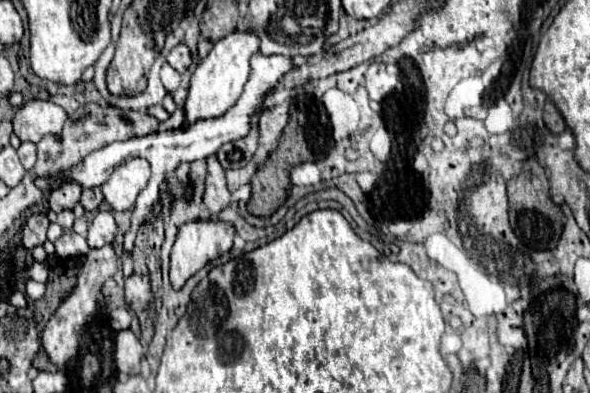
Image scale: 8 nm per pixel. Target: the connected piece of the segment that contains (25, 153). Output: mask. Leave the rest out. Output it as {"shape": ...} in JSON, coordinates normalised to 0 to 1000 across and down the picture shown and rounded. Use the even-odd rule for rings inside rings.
{"shape":[[[36,364],[36,374],[29,379],[32,389],[32,405],[42,420],[59,420],[63,407],[63,379],[59,379],[59,364]]]}

